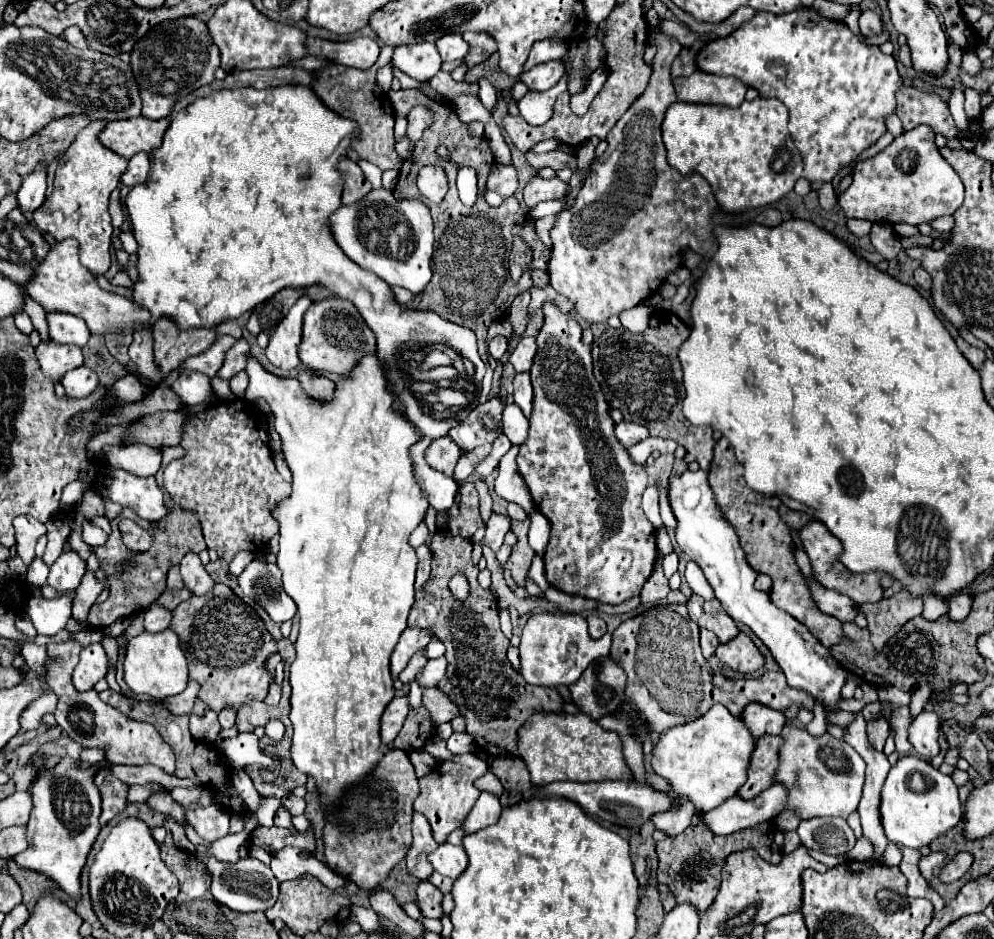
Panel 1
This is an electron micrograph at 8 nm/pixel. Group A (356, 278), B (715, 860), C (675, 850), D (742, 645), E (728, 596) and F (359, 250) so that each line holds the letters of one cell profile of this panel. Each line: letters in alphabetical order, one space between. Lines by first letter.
A
B C
D
E
F

